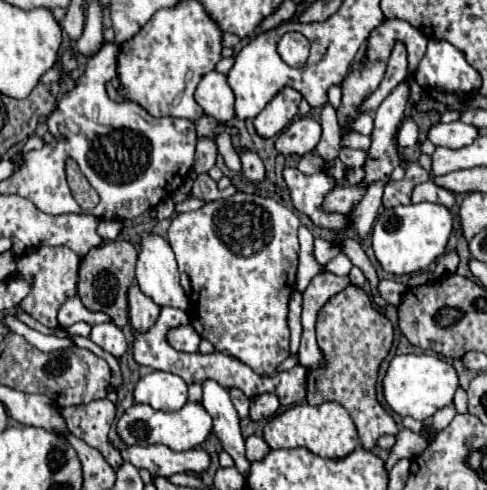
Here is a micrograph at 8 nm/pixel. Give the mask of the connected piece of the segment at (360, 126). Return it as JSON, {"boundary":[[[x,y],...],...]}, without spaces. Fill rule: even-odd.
{"boundary":[[[365,112],[365,114],[361,114],[359,118],[351,120],[351,128],[353,128],[355,132],[359,132],[359,134],[371,134],[371,132],[373,132],[373,114]]]}

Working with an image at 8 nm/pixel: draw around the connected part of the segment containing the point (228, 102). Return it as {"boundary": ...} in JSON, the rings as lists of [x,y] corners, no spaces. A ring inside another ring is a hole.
{"boundary":[[[215,70],[205,74],[195,90],[195,100],[205,114],[221,122],[231,122],[235,118],[235,110],[233,110],[235,96],[227,84],[225,74],[219,74]]]}

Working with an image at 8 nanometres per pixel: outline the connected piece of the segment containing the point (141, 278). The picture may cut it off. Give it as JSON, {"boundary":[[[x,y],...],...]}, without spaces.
{"boundary":[[[143,234],[141,238],[143,242],[135,272],[141,292],[161,308],[175,306],[187,310],[187,296],[181,290],[179,270],[169,242],[157,234]]]}

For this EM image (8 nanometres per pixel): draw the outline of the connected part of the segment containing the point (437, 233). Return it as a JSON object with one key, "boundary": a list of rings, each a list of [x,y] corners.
{"boundary":[[[419,202],[383,210],[371,234],[375,256],[383,266],[383,270],[391,274],[399,276],[399,274],[413,274],[419,270],[423,272],[445,252],[451,234],[451,224],[453,214],[445,206],[433,202]]]}

